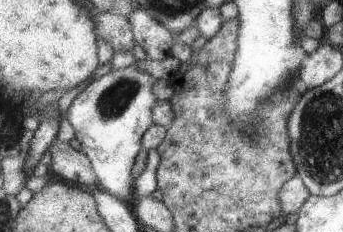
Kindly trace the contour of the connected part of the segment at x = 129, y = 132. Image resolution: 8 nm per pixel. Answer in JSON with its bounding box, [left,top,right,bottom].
[68,64,159,207]

